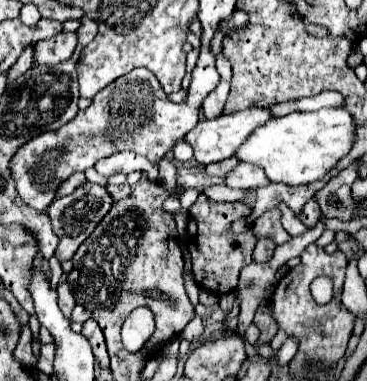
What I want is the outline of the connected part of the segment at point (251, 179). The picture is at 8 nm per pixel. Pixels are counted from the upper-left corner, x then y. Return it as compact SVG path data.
M238 163L232 171L226 173L224 183L232 189L256 189L270 183L264 169L250 165L250 163Z

